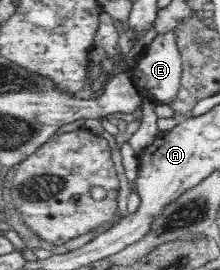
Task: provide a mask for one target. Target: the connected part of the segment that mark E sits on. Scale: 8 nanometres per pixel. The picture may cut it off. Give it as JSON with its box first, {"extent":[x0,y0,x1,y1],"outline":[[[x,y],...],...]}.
{"extent":[128,29,184,104],"outline":[[[175,29],[157,35],[152,39],[138,63],[134,67],[129,67],[128,71],[132,76],[132,81],[138,88],[138,92],[142,94],[142,99],[152,98],[157,103],[169,104],[178,95],[184,61],[181,59],[176,40]]]}

